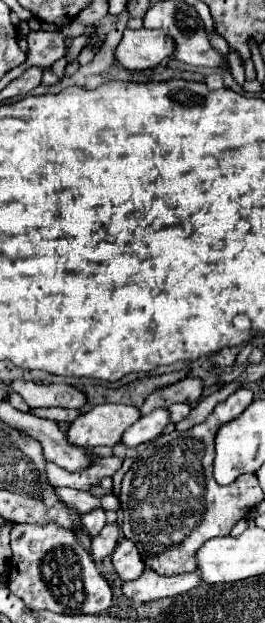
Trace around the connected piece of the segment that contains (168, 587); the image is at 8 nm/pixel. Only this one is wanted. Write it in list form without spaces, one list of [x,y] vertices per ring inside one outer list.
[[[146,569],[138,579],[122,583],[122,593],[138,603],[146,603],[152,599],[174,597],[186,593],[198,585],[198,573],[184,573],[178,577],[162,577],[152,569]]]

